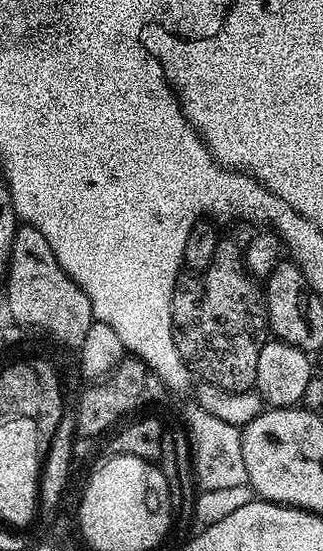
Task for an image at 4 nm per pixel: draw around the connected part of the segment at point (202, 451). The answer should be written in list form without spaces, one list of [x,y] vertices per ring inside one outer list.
[[[192,399],[181,407],[180,419],[188,433],[188,455],[192,457],[194,475],[201,490],[238,487],[249,482],[244,466],[241,428],[213,417]]]

